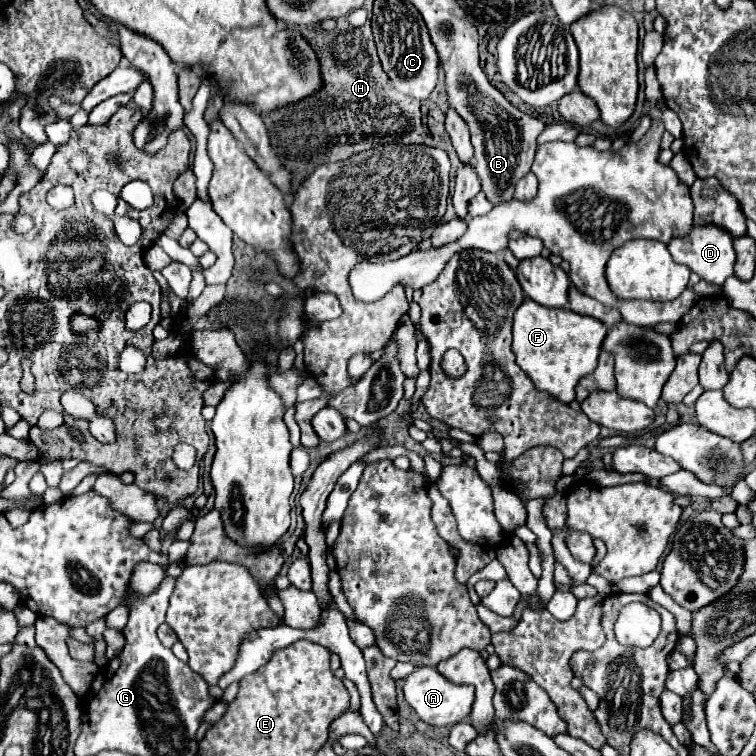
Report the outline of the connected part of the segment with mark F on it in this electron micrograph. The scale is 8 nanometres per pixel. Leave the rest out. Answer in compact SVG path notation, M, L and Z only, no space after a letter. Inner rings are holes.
M525 298L513 316L511 348L519 368L527 372L537 390L569 404L575 398L577 382L595 370L605 334L607 326L591 316L571 312L567 308L545 308L535 304L531 298Z

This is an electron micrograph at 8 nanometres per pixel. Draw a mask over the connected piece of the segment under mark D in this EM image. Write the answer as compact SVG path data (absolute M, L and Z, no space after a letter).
M701 224L701 226L693 226L693 230L687 236L673 238L667 248L675 262L689 266L695 274L699 274L701 280L721 286L733 274L735 250L731 242L733 236L725 228L719 228L717 224Z

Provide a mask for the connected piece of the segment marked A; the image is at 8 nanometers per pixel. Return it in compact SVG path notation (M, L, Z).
M421 666L421 668L413 670L405 678L403 692L405 692L405 700L413 706L413 710L419 714L419 718L431 726L453 726L457 722L463 722L469 716L471 704L475 700L475 688L471 688L467 684L461 686L461 684L449 682L433 666Z

